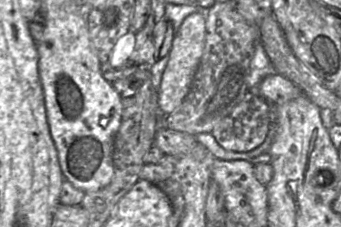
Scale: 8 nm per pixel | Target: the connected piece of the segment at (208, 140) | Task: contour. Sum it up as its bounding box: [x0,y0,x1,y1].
[195,102,277,160]

